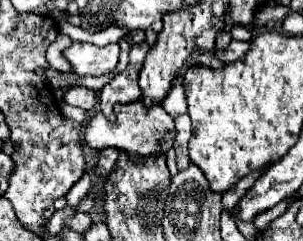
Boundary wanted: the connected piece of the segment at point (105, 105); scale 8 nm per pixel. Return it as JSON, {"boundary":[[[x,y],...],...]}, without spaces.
{"boundary":[[[145,41],[137,43],[131,49],[127,67],[121,73],[117,73],[99,91],[99,109],[109,121],[113,121],[113,105],[117,105],[117,103],[133,103],[133,101],[137,101],[141,97],[141,89],[137,85],[137,77],[139,77],[139,69],[143,67],[143,59],[149,53],[149,49],[151,47]]]}

